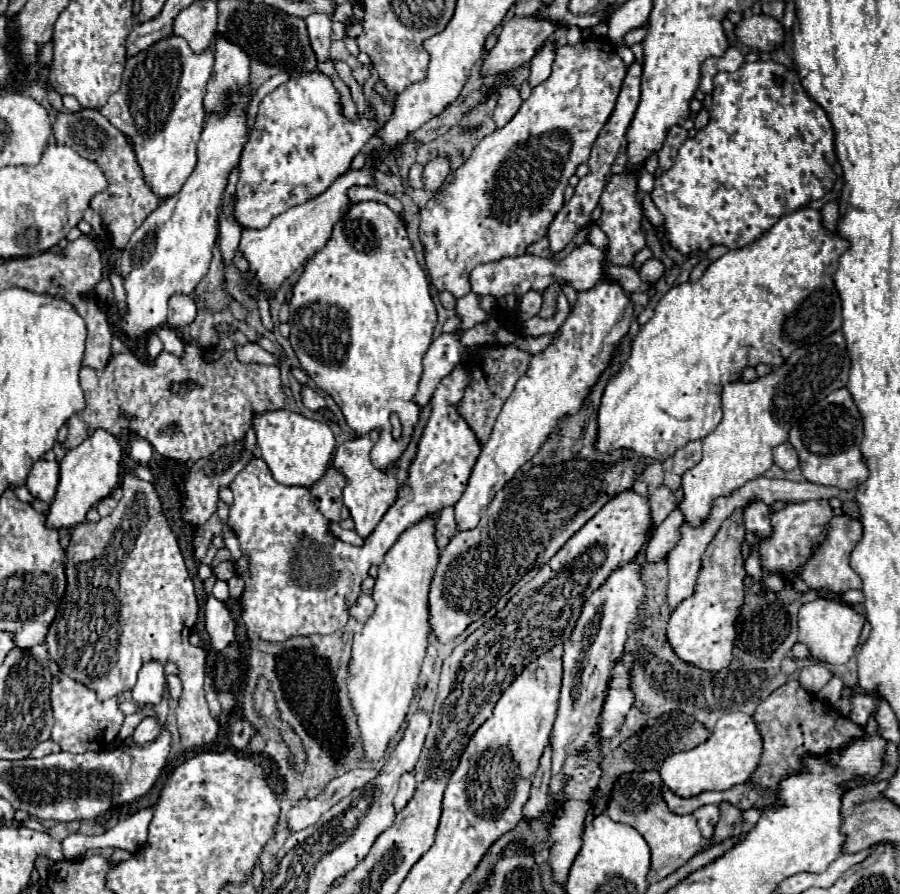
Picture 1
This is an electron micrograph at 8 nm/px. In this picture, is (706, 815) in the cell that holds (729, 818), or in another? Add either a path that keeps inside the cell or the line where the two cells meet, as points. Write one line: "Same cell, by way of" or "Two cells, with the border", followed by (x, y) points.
Two cells, with the border (705, 842), (707, 840), (712, 839), (712, 837), (714, 836), (715, 826), (718, 824), (720, 818), (719, 806)

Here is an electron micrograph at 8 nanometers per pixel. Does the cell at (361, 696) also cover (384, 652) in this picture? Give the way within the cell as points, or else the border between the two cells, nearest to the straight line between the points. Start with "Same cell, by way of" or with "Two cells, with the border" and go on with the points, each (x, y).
Same cell, by way of (377, 676)

